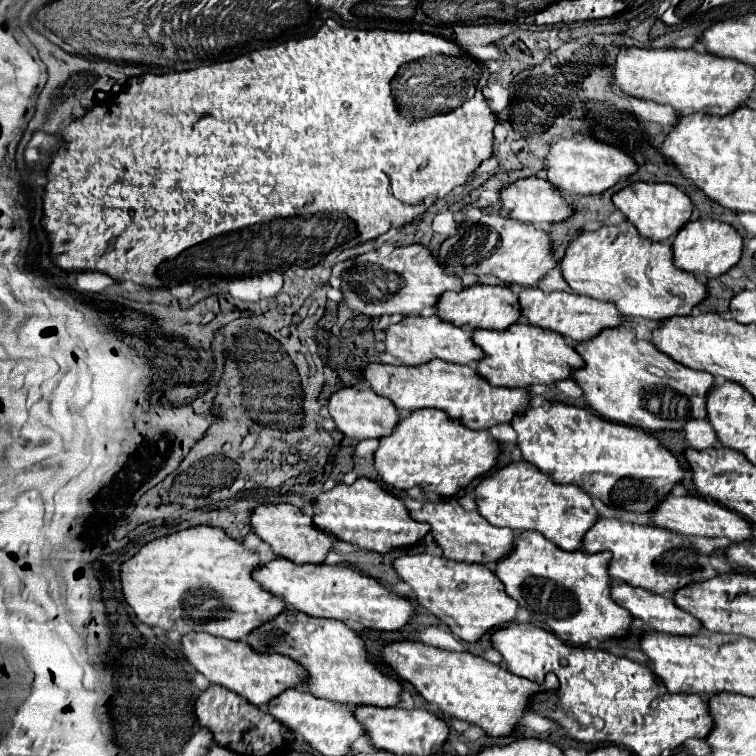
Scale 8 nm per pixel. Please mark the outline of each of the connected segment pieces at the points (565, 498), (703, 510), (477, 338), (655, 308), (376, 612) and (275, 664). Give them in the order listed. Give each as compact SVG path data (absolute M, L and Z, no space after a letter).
M527 460L509 462L495 468L493 474L483 476L475 486L475 504L479 514L493 526L537 530L563 550L581 550L583 532L587 532L587 528L597 520L597 510L587 492L575 484L557 484Z
M673 492L665 496L651 512L649 512L651 524L657 528L667 528L667 530L677 530L683 534L695 534L695 536L709 536L709 538L729 538L731 542L735 540L751 540L751 526L745 518L741 518L735 512L729 512L717 502L709 502L697 496L675 496Z
M515 322L507 330L473 330L473 342L485 352L477 362L477 374L487 378L493 386L525 388L529 384L553 384L563 378L571 378L571 368L581 368L583 360L557 332Z
M629 220L575 234L563 250L559 268L575 294L609 302L625 316L643 316L659 322L669 316L689 314L705 298L705 284L695 280L691 272L673 266L671 244L639 236Z
M275 558L253 570L253 578L275 596L283 598L293 610L305 612L309 616L351 620L375 630L401 630L413 616L413 608L407 598L393 594L381 582L365 576L347 566L329 564L293 564L287 558Z
M189 632L181 638L181 650L185 658L201 672L209 682L221 684L235 694L247 698L251 704L267 704L271 698L279 696L285 688L301 686L305 680L305 672L299 664L291 662L287 656L279 654L259 654L253 652L245 642L217 638L207 632Z

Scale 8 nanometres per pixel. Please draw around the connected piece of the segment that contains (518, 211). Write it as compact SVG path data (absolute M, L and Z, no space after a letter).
M521 178L507 184L499 190L499 204L511 220L531 222L535 226L565 220L573 212L559 190L541 178Z

